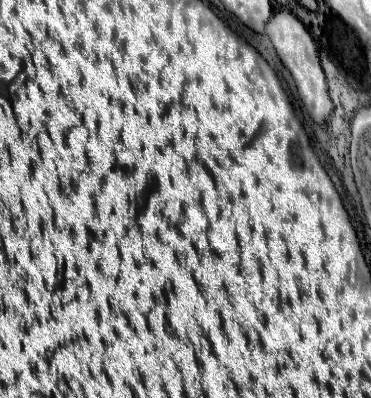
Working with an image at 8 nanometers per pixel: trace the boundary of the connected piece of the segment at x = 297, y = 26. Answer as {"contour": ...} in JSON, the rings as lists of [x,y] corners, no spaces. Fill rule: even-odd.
{"contour":[[[278,9],[272,19],[268,21],[266,25],[266,33],[280,57],[280,61],[284,63],[284,67],[290,71],[294,83],[296,83],[296,89],[298,89],[298,95],[308,111],[308,115],[312,117],[312,121],[316,125],[326,125],[328,123],[328,117],[334,109],[332,105],[332,99],[328,95],[328,87],[326,87],[326,77],[324,77],[324,71],[320,67],[320,59],[318,59],[318,49],[316,49],[316,43],[312,39],[312,35],[306,31],[306,27],[300,23],[300,19],[290,13],[288,9]]]}

